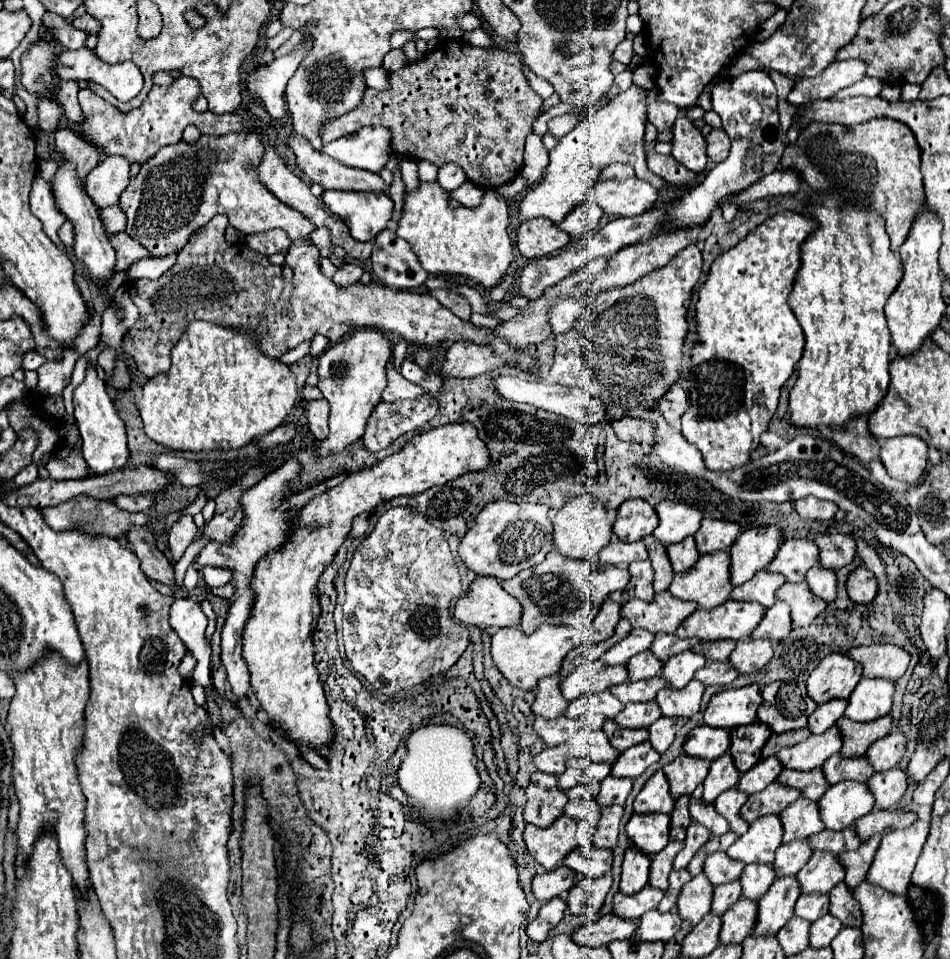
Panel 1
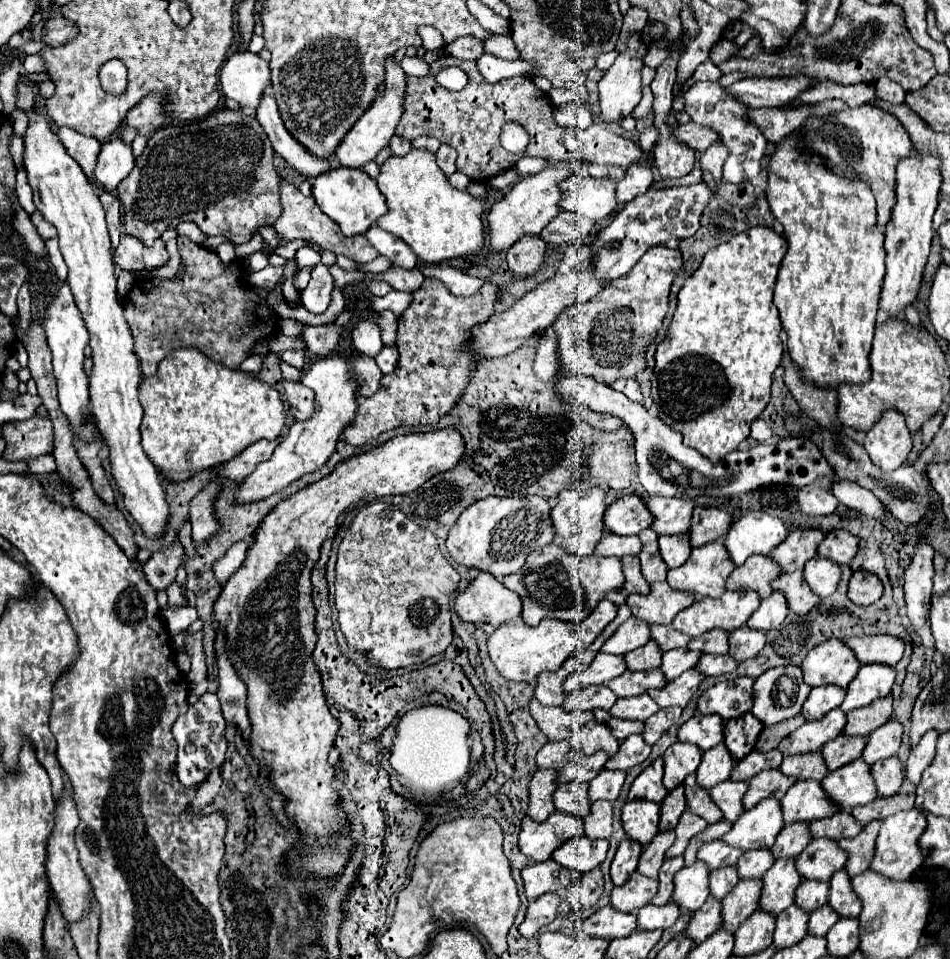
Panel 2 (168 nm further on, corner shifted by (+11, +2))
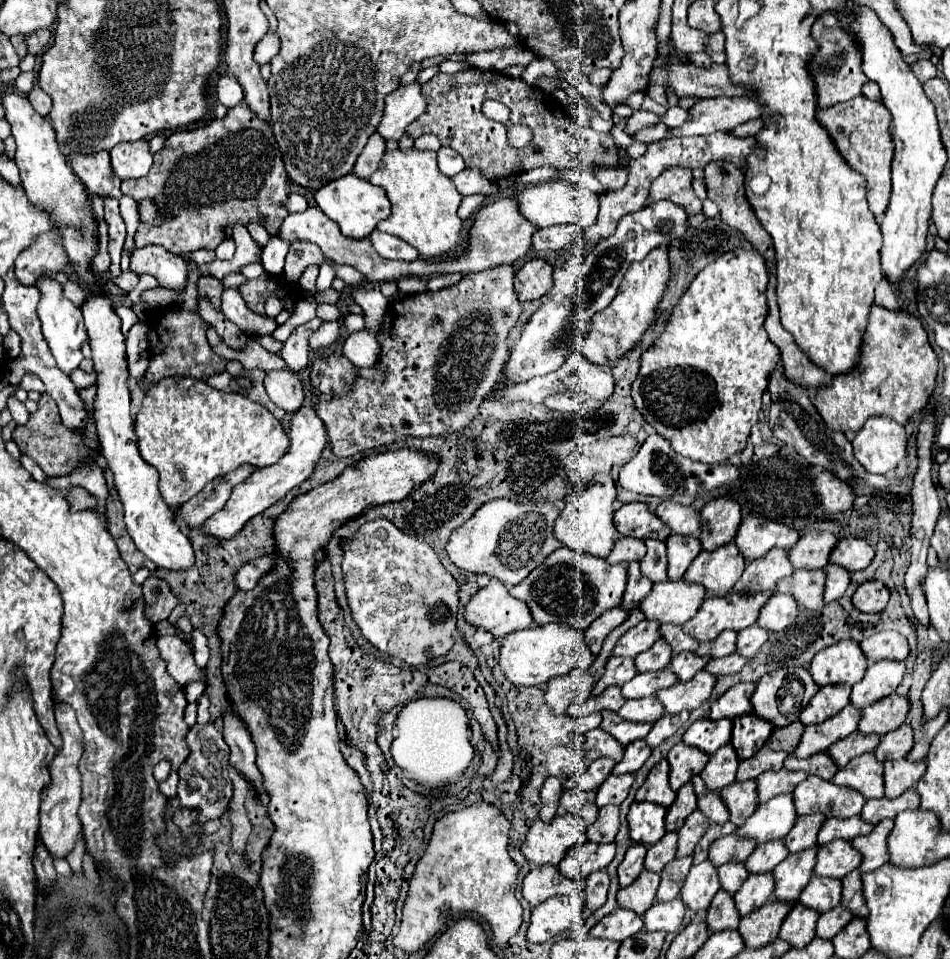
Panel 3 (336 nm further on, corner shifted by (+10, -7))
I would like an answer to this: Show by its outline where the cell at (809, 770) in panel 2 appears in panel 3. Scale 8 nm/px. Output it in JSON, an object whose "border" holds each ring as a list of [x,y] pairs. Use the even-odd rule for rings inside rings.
{"border":[[[828,752],[814,754],[814,756],[810,756],[810,758],[806,758],[806,760],[798,760],[798,758],[788,756],[786,762],[784,762],[784,768],[792,770],[792,772],[794,772],[794,770],[802,770],[802,772],[806,772],[808,776],[818,776],[818,778],[822,778],[822,780],[830,780],[830,778],[838,772],[838,768],[834,766],[834,762],[832,762],[832,758],[828,756]]]}

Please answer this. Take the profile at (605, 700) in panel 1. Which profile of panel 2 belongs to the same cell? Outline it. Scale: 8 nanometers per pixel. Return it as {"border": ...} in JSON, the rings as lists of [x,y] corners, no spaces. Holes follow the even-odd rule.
{"border":[[[591,685],[591,687],[577,689],[577,691],[569,693],[561,707],[567,713],[587,713],[591,717],[591,719],[585,721],[585,723],[588,723],[594,719],[593,709],[609,711],[615,701],[617,701],[617,695],[607,685]]]}

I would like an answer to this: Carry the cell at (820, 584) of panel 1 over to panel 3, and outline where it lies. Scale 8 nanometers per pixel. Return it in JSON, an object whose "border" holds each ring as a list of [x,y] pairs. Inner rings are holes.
{"border":[[[828,564],[824,568],[824,574],[826,574],[826,584],[824,584],[824,602],[834,602],[838,600],[848,584],[850,584],[850,572],[844,570],[842,566],[836,566],[836,564]]]}

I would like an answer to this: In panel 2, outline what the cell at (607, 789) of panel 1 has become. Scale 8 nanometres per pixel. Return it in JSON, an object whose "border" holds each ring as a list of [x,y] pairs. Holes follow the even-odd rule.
{"border":[[[603,769],[589,783],[589,797],[591,797],[591,801],[597,801],[597,799],[615,801],[619,797],[623,781],[625,781],[625,771],[607,771],[607,769]]]}

